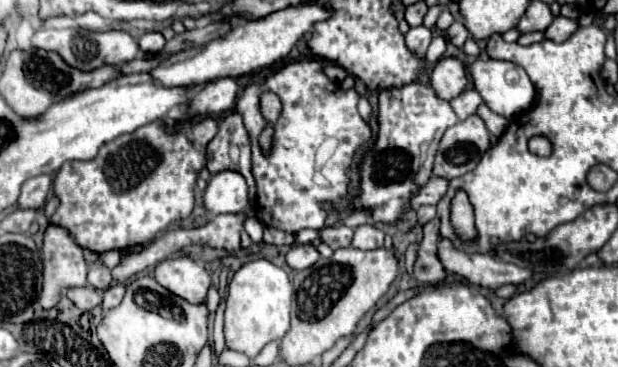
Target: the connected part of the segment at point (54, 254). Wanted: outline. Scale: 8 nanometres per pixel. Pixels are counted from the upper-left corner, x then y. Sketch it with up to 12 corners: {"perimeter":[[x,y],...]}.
{"perimeter":[[65,227],[43,237],[41,307],[63,291],[87,287],[83,249]]}

